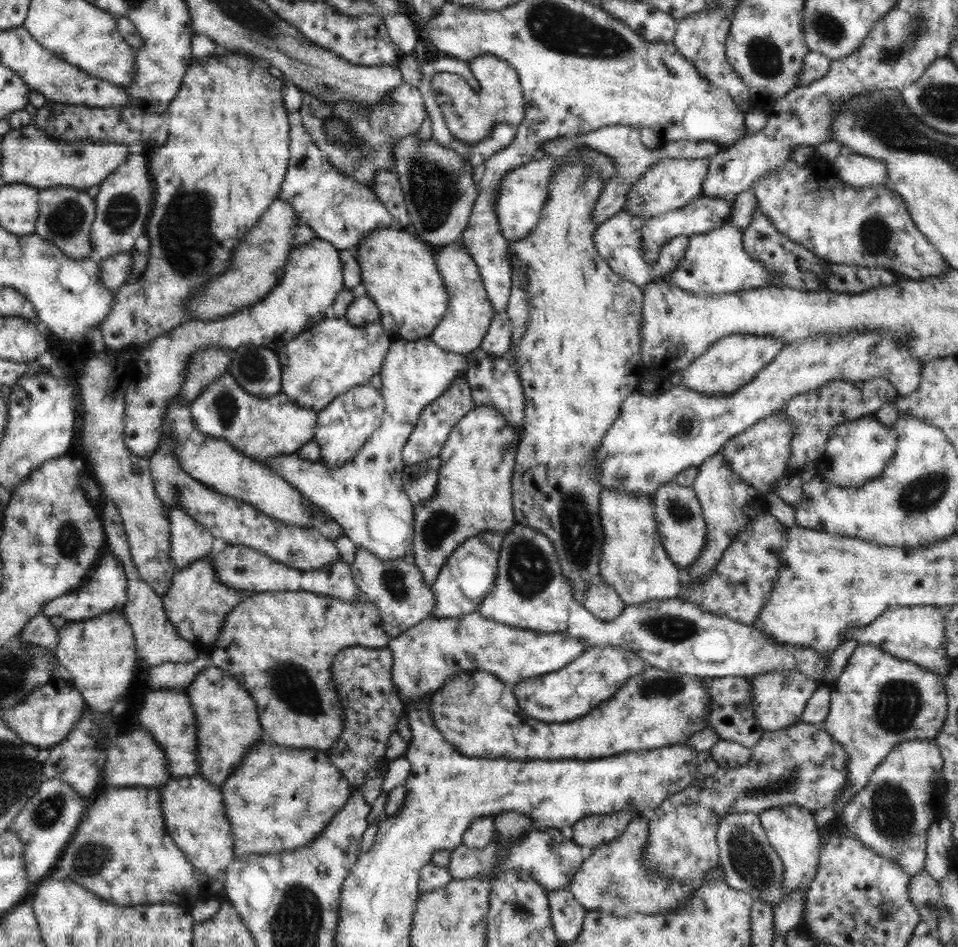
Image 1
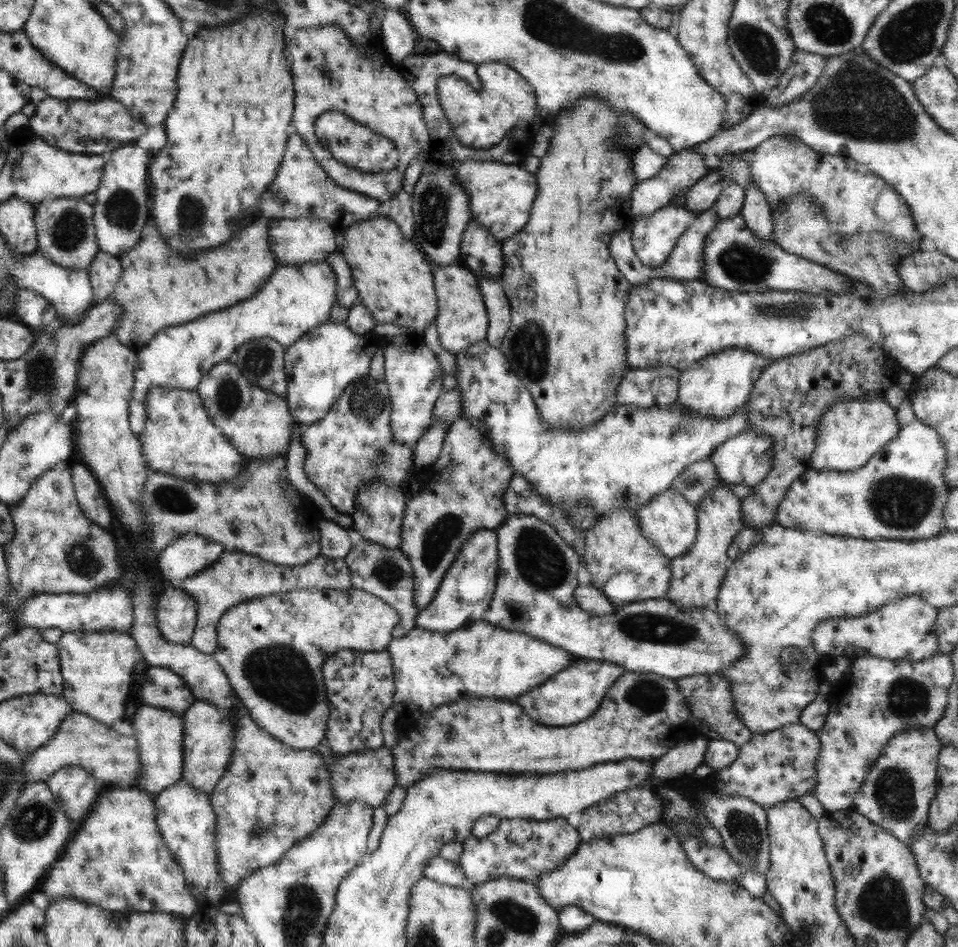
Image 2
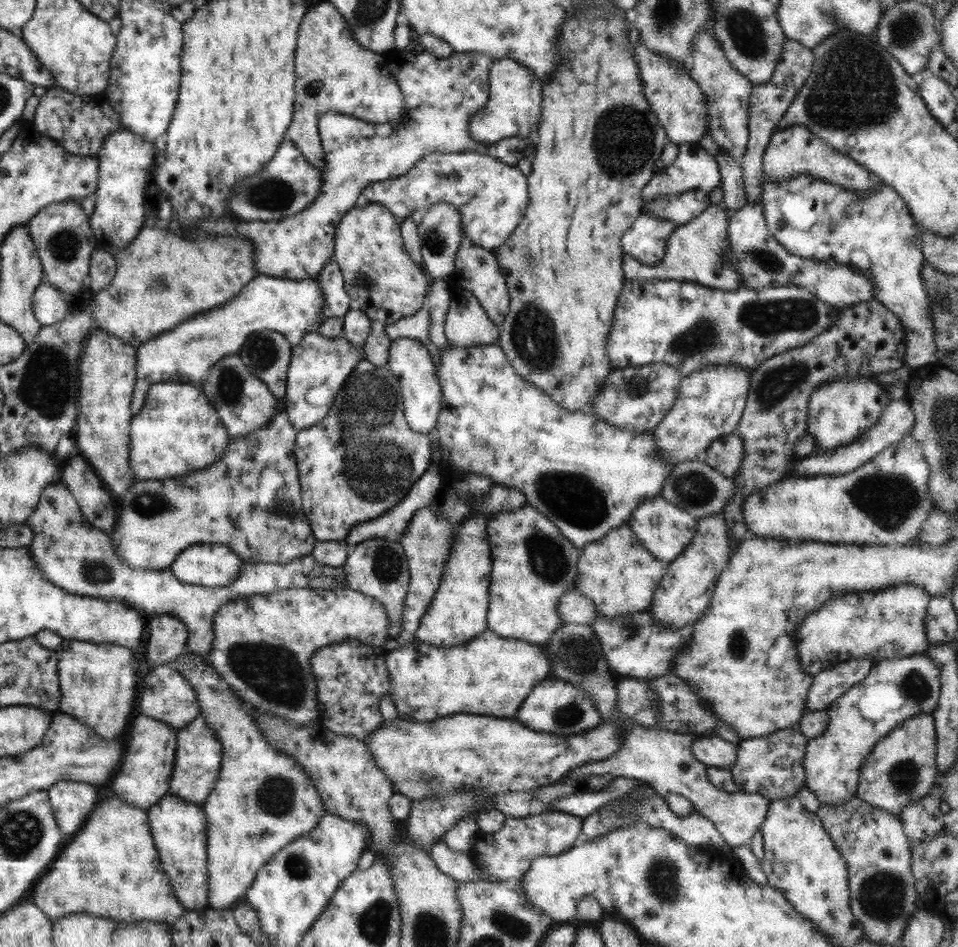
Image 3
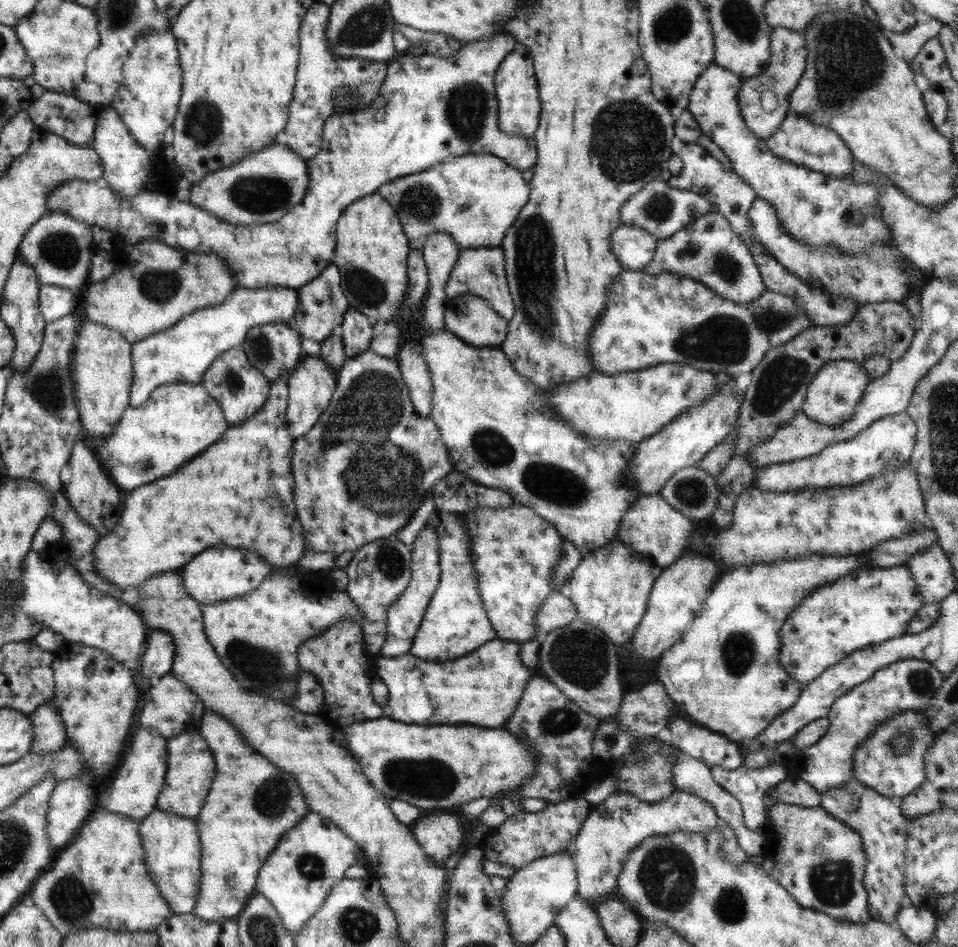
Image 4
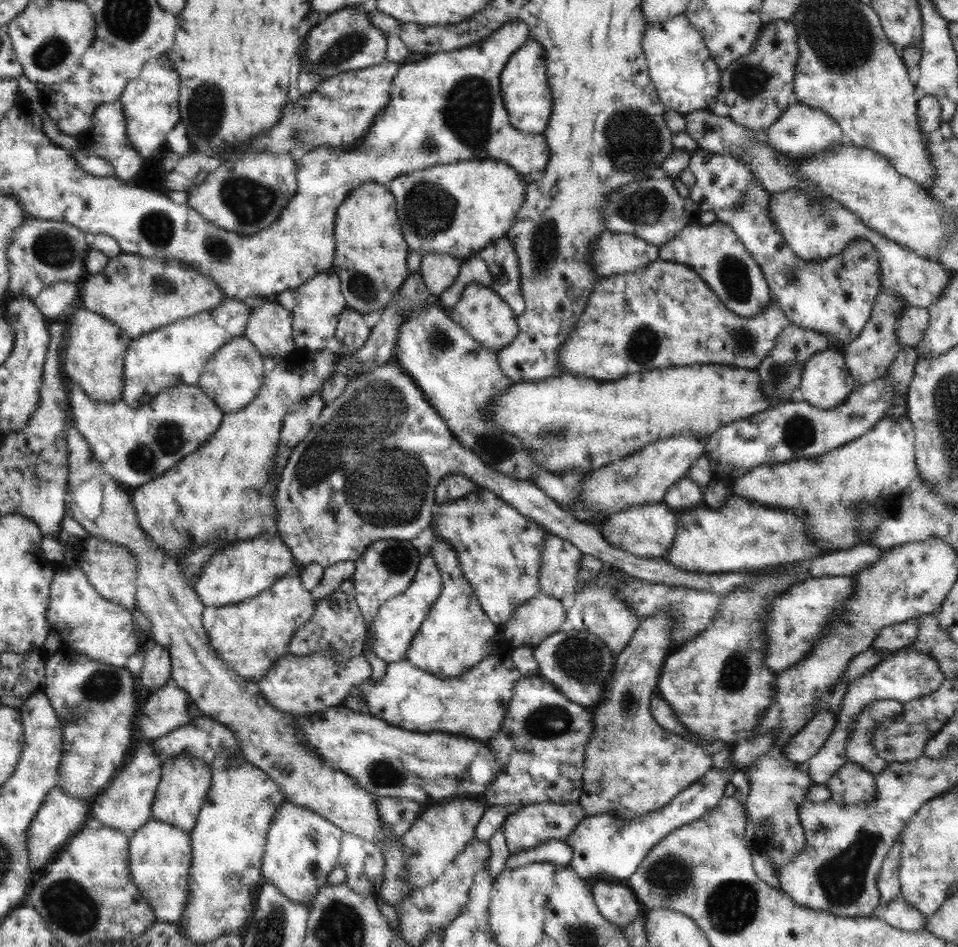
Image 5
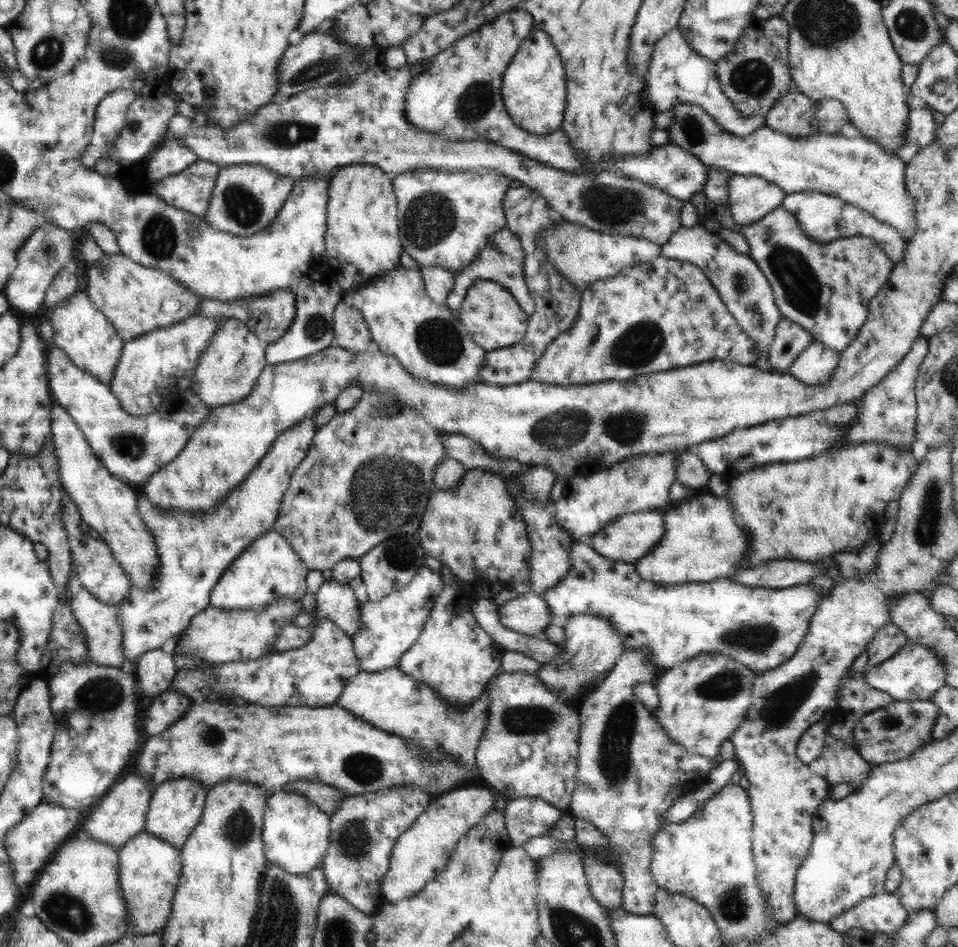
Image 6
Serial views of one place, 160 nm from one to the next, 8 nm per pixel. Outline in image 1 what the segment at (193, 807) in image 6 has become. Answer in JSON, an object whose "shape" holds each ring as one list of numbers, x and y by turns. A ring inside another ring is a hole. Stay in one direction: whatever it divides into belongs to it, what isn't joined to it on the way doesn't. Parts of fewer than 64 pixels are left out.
{"shape":[[207,664,193,677,190,684,185,687,184,692,191,703,196,724,197,775,203,777,207,784,221,786,223,781,234,771,234,767,243,760,247,751,265,736,258,721,255,701,240,685,240,682,237,682,233,677,225,676,220,668,211,664]]}

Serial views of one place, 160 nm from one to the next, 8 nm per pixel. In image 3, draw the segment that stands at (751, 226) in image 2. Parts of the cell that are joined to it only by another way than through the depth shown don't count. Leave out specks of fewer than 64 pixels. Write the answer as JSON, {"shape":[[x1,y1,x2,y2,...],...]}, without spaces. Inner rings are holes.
{"shape":[[784,38,780,57,776,60,771,78,763,84,753,84,748,102,747,129,748,139,745,150,738,159,738,165,742,168,742,181,746,202,760,202,762,193,762,154,769,142,773,131,777,130,776,124,785,114,787,107,796,96,796,92,803,86,805,79,811,72,813,64,812,49,805,48,796,40]]}

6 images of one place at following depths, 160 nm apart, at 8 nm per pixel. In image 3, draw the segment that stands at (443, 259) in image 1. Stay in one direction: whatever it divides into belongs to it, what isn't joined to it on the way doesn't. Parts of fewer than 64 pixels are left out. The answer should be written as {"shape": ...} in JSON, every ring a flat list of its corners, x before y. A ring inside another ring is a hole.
{"shape":[[466,290,451,291,444,317,444,336,455,347,495,345,500,328,491,323,475,297]]}

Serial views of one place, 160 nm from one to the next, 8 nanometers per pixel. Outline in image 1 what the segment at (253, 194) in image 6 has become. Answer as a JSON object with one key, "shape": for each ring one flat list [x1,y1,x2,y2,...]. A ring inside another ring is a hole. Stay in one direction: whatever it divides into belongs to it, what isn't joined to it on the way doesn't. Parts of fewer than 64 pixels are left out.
{"shape":[[291,125,288,128,288,163,276,198,284,200,291,207,297,222,306,224,318,239,328,242,337,250,352,250,371,231,392,225,388,210,375,193,364,184,341,175,330,162,325,160,325,155,312,143,307,131,301,125]]}

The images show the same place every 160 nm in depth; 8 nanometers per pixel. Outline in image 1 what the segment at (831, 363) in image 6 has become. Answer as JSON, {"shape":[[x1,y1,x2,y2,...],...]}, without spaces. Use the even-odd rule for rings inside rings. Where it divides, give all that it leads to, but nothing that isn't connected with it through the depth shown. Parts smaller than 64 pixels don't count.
{"shape":[[873,413,855,420,844,420,829,432,823,454,815,462,815,473,822,476,830,485,845,488,862,485,881,474,893,456,896,440,897,432,894,431,894,427,883,426]]}

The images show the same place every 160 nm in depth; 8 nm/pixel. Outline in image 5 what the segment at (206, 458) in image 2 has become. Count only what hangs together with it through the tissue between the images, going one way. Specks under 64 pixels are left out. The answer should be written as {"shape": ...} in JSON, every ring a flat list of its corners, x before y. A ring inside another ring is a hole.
{"shape":[[64,372,61,374,67,388,71,424,87,442,90,454,99,468,129,490,161,476,183,456,197,450,199,445,211,437,222,419,222,410,196,385,178,384,177,387,162,388,151,400,134,409,121,399,112,402,92,400]]}

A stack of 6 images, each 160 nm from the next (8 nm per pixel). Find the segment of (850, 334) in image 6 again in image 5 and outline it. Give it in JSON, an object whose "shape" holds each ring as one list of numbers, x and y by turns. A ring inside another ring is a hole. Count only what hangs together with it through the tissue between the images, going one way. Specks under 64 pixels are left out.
{"shape":[[695,148,691,154,687,168,694,176,694,183,688,188,689,196,699,212,713,212,716,220,726,224,747,249,751,258,761,269,763,278,769,289,771,303,783,312,788,323,794,326,827,336,835,350,856,339,865,322,869,319,871,306,880,290,877,251,866,240,851,240,839,253,820,262,805,262,797,258,786,245,782,234,771,222,767,207,769,194,760,187,748,167,731,155,716,155]]}

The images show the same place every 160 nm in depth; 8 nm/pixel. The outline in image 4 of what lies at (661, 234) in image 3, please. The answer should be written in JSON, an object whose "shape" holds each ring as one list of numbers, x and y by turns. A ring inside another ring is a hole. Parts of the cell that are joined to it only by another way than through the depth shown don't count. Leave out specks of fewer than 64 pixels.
{"shape":[[620,224,611,233,610,247,623,270,641,270,652,259,656,239,642,228]]}

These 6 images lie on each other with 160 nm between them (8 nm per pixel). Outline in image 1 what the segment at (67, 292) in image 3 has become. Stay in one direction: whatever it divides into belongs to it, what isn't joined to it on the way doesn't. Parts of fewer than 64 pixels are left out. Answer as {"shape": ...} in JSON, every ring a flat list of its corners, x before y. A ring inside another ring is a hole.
{"shape":[[53,187,38,192,38,217,34,233,41,240,53,243,65,256,73,260,93,255,89,242,90,226,94,219,94,202,86,191,73,187]]}

